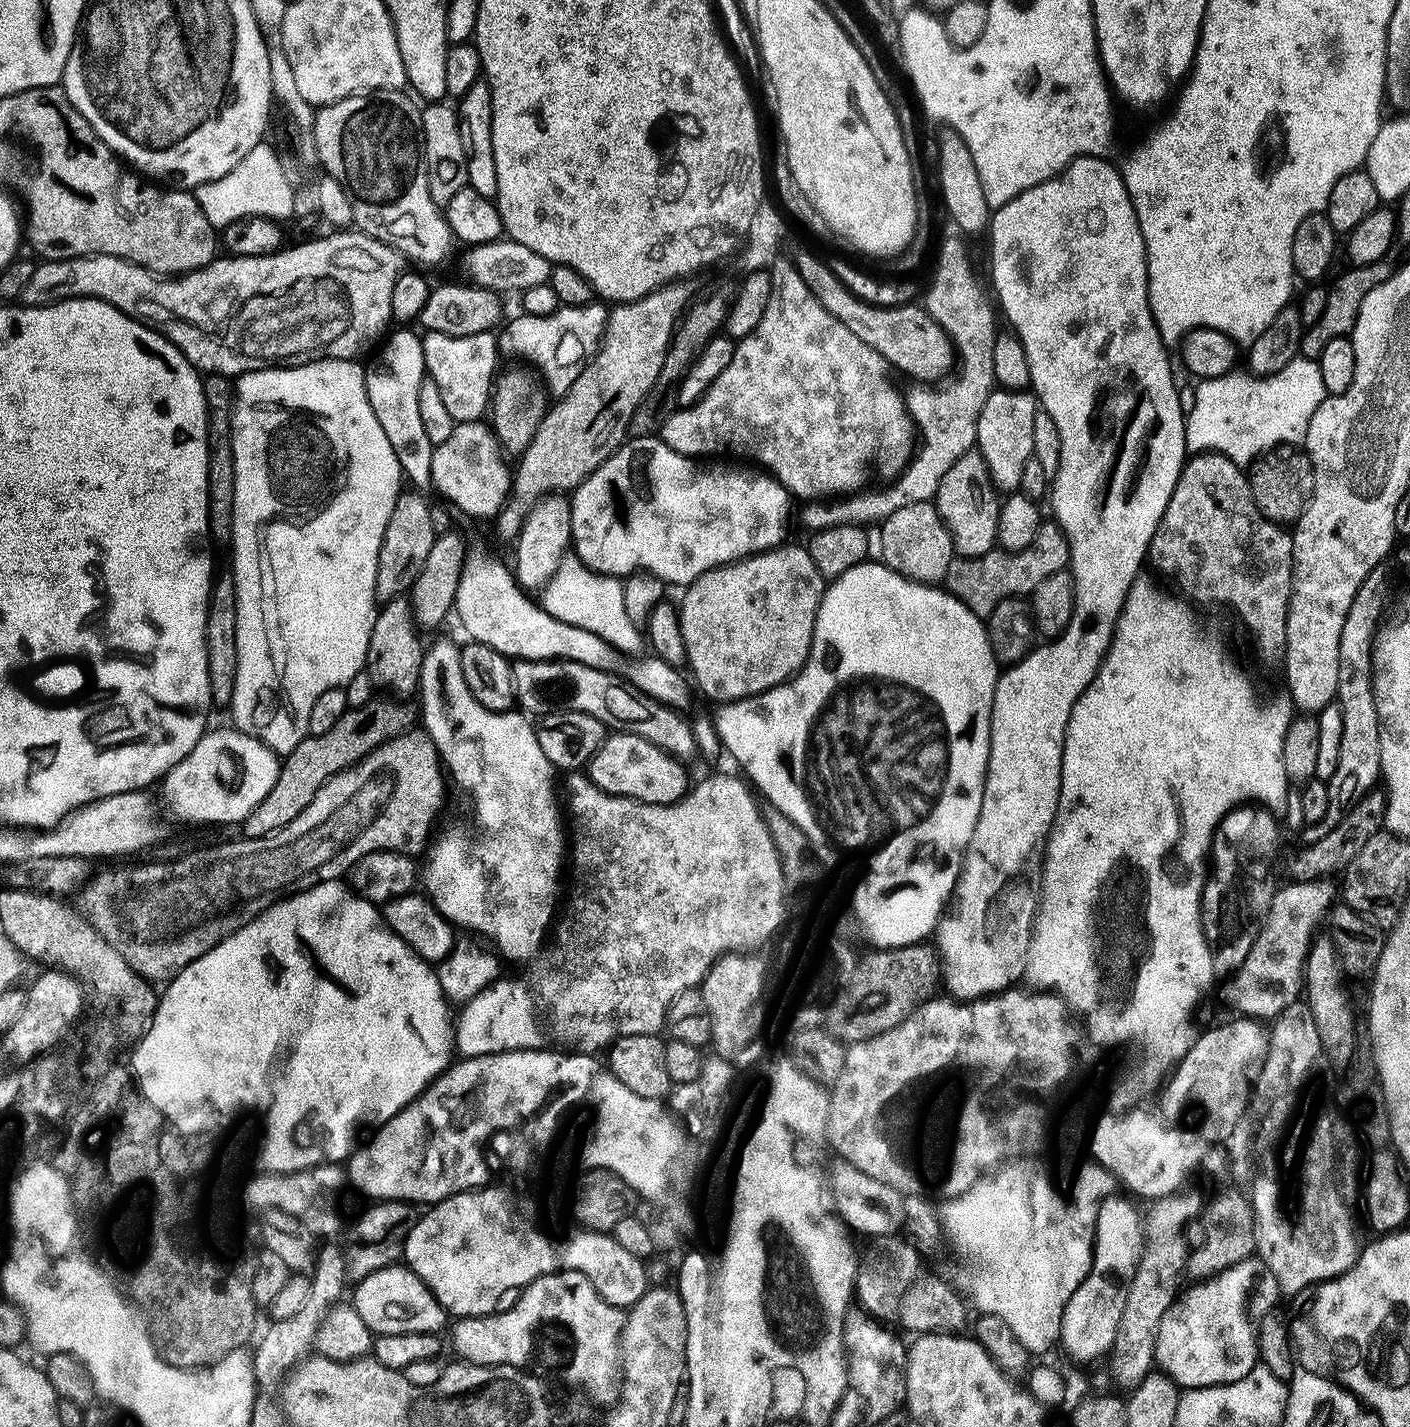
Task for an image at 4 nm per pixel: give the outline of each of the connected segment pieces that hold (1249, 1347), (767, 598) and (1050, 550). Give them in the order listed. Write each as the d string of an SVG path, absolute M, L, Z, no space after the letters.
M1249 1258L1236 1264L1233 1268L1213 1275L1200 1282L1197 1288L1183 1293L1178 1304L1180 1310L1180 1376L1178 1383L1181 1389L1217 1388L1223 1384L1242 1382L1250 1370L1260 1363L1260 1324L1265 1316L1277 1307L1276 1299L1282 1293L1274 1274L1259 1258Z
M793 542L785 543L779 548L773 548L770 552L762 552L758 556L750 556L747 560L741 560L734 564L728 564L725 568L716 568L713 572L707 572L702 578L698 578L693 584L687 585L684 596L684 605L679 605L680 625L682 626L682 638L686 642L688 651L688 664L692 668L691 679L695 687L705 692L712 700L717 700L717 705L734 704L737 700L748 700L752 696L760 696L786 683L792 677L797 676L806 666L810 658L810 650L814 642L814 626L818 622L818 610L824 601L826 581L824 575L814 566L814 558L810 558L807 547L800 548Z
M1044 522L1038 530L1038 538L1026 550L1021 552L997 550L982 558L953 560L946 588L952 595L957 596L975 616L989 618L1000 603L1007 600L1032 598L1042 582L1046 582L1054 574L1065 571L1071 559L1068 539L1059 524Z

